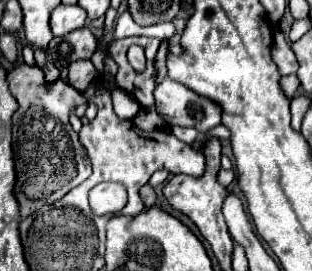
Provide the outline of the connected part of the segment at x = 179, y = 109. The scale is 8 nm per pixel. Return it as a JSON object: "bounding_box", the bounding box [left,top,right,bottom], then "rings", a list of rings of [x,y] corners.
{"bounding_box":[154,78,222,134],"rings":[[[164,78],[156,86],[154,98],[156,112],[170,126],[194,126],[198,132],[204,134],[206,130],[220,124],[222,112],[218,112],[218,104],[190,92],[186,86],[170,78]]]}

